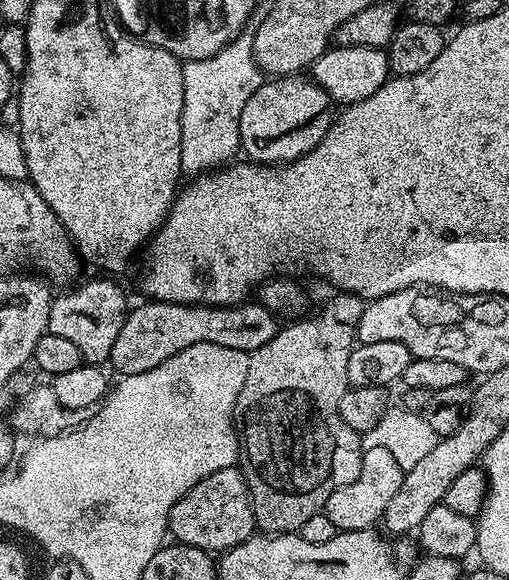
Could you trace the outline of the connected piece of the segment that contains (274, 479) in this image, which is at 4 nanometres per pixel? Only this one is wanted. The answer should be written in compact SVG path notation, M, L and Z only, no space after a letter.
M339 291L334 295L338 296L332 297L330 304L324 305L315 316L307 314L301 318L291 319L287 323L290 324L287 328L286 325L279 327L277 334L272 339L264 342L264 346L260 346L257 350L250 353L248 375L244 377L244 386L240 386L238 407L236 409L236 424L240 429L240 467L242 475L246 477L246 485L250 491L255 525L266 534L276 532L297 533L304 526L304 522L308 522L308 518L312 518L312 514L325 509L328 498L336 489L348 482L352 482L360 474L364 451L362 436L356 430L352 430L352 426L348 426L348 422L344 422L344 418L340 418L338 403L342 395L346 393L346 389L350 387L348 382L348 358L350 357L350 351L356 347L356 329L358 320L362 316L364 301L355 292Z

